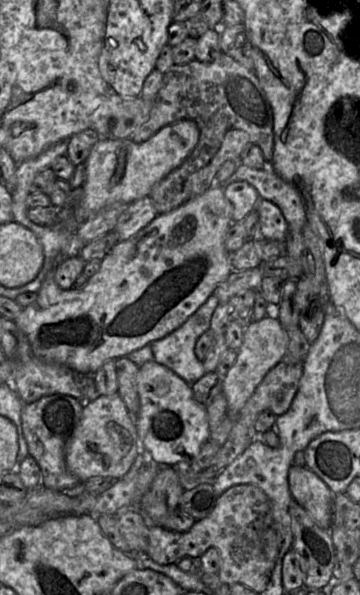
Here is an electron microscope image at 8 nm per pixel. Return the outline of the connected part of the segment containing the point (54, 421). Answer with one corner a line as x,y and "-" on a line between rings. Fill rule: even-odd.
64,394
43,396
35,402
25,403
22,409
22,431
28,445
28,454
40,466
43,485
52,490
66,492
83,483
68,470
65,460
66,444
81,418
83,409
82,402

